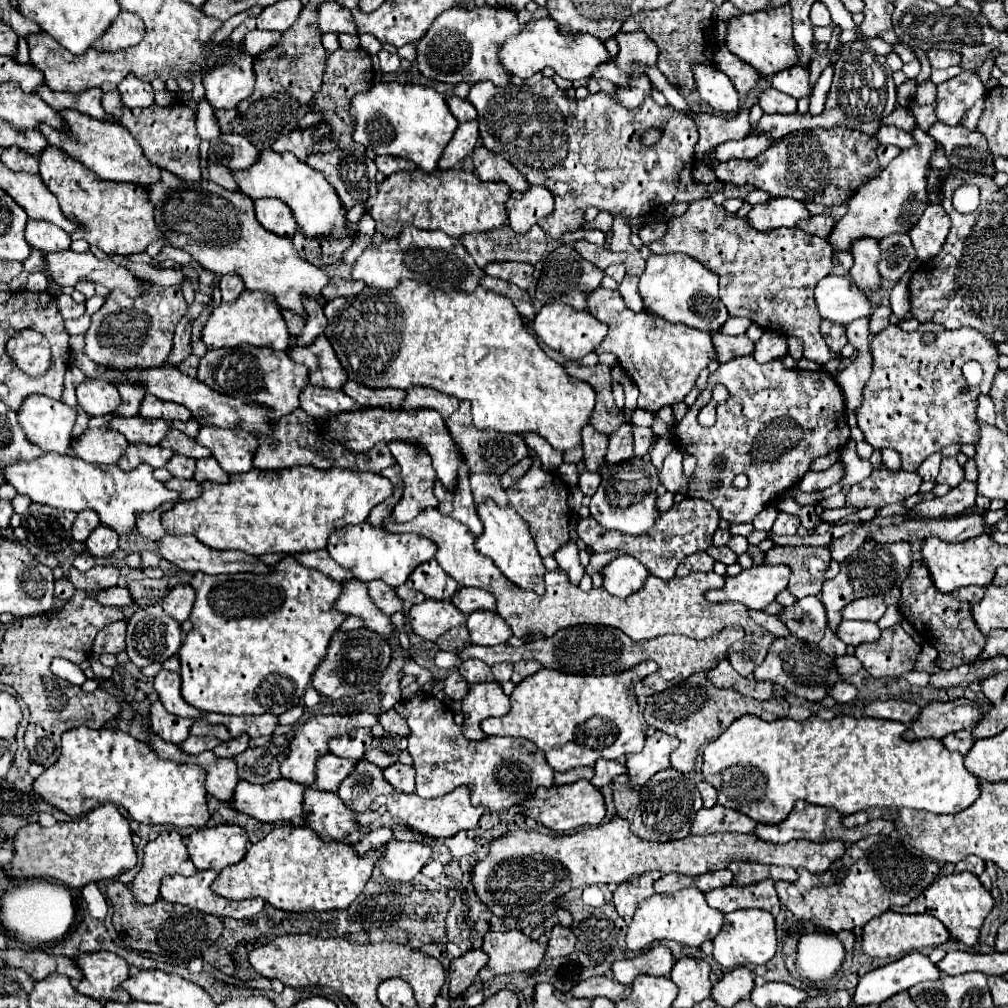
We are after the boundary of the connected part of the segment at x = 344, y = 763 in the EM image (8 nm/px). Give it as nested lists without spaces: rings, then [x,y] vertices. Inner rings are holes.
[[[324,754],[316,762],[316,782],[318,782],[318,790],[336,792],[338,786],[340,786],[340,782],[350,772],[354,772],[354,766],[356,766],[356,760],[338,758],[334,754]]]

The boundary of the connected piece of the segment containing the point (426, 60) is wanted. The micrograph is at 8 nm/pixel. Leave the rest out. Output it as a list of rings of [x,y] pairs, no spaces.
[[[486,4],[472,10],[446,10],[434,20],[434,26],[424,34],[422,42],[416,42],[416,68],[422,76],[448,84],[490,80],[496,86],[508,86],[508,72],[498,60],[498,48],[508,36],[518,34],[520,30],[516,12],[510,8],[492,8]]]

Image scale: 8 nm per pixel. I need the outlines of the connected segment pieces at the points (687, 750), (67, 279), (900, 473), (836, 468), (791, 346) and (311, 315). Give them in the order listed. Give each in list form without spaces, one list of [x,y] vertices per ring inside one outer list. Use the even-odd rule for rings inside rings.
[[[698,672],[682,680],[680,686],[672,686],[670,690],[650,696],[644,708],[644,720],[648,722],[648,726],[662,730],[666,734],[672,734],[680,740],[680,746],[670,754],[670,764],[674,770],[686,774],[694,770],[700,748],[712,742],[714,738],[718,738],[736,718],[744,714],[754,714],[766,722],[772,722],[772,720],[784,718],[788,714],[788,708],[790,704],[778,696],[772,696],[768,700],[756,700],[750,696],[742,696],[734,690],[720,690],[712,686],[706,672]]]
[[[72,250],[50,252],[50,254],[44,254],[44,264],[42,266],[56,280],[58,286],[76,286],[78,282],[88,280],[88,282],[98,282],[98,284],[106,286],[108,290],[118,288],[128,296],[138,296],[144,290],[148,290],[146,284],[140,284],[124,266],[118,266],[118,264],[114,264],[110,260],[98,260],[92,252],[84,252],[84,254],[78,254],[78,252],[72,252]]]
[[[874,450],[870,462],[874,466],[872,474],[848,490],[846,506],[858,508],[858,510],[860,508],[880,510],[882,506],[892,502],[902,504],[908,496],[920,490],[922,478],[918,476],[918,472],[906,472],[902,469],[892,471],[882,468],[882,458],[878,450]]]
[[[836,462],[832,464],[830,468],[822,470],[822,472],[808,472],[802,482],[798,484],[798,488],[802,492],[812,492],[812,490],[824,490],[832,484],[836,484],[838,480],[844,478],[844,464],[842,462]]]
[[[788,336],[788,352],[794,360],[800,360],[802,354],[804,354],[804,344],[800,338],[794,338],[794,336]]]
[[[304,298],[304,310],[306,310],[306,322],[304,328],[298,334],[298,346],[308,346],[318,334],[324,332],[326,328],[326,316],[322,312],[322,304],[314,302],[310,298]]]

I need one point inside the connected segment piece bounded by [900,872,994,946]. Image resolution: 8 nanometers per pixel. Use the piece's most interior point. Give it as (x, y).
(959, 901)

